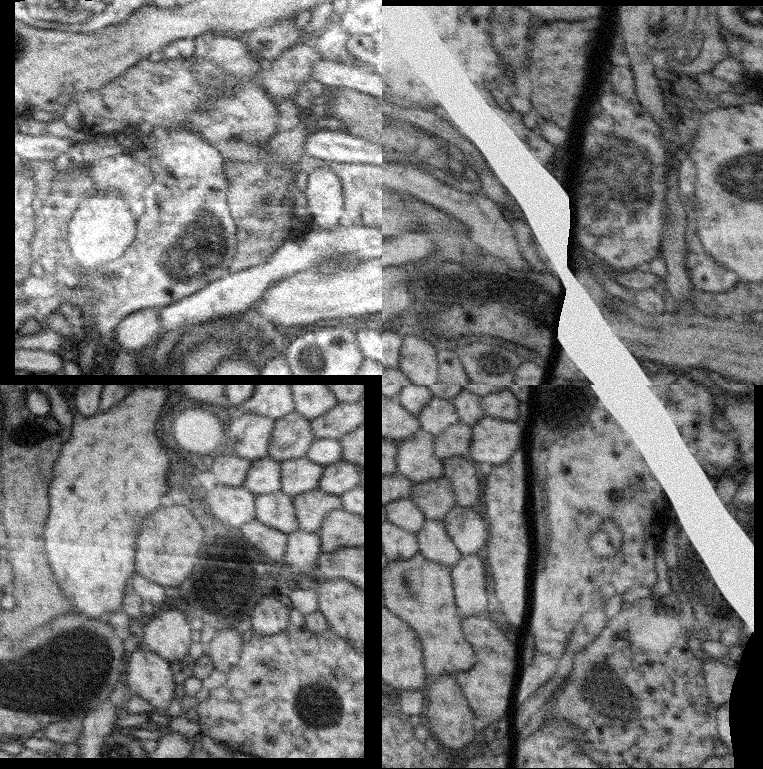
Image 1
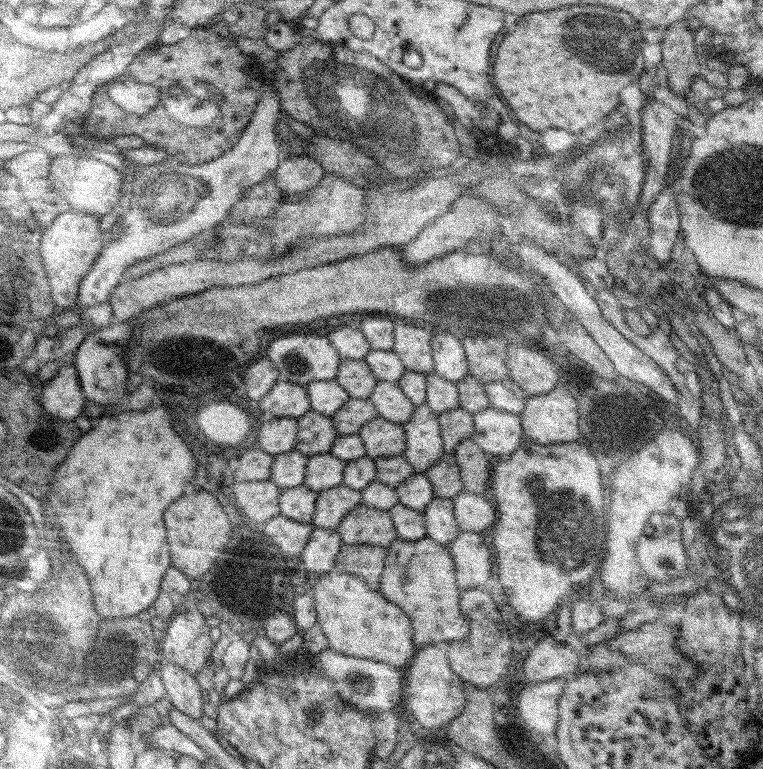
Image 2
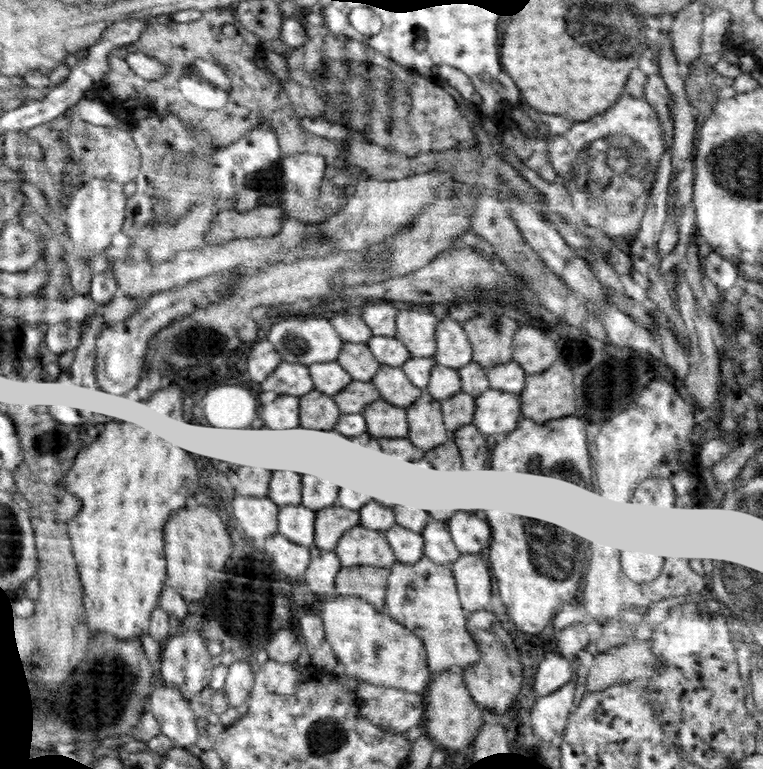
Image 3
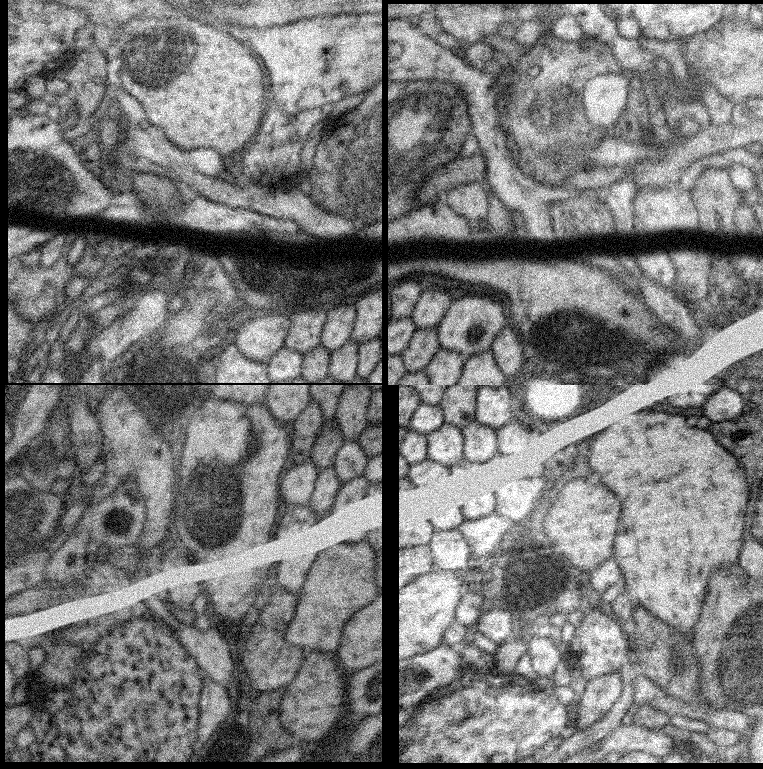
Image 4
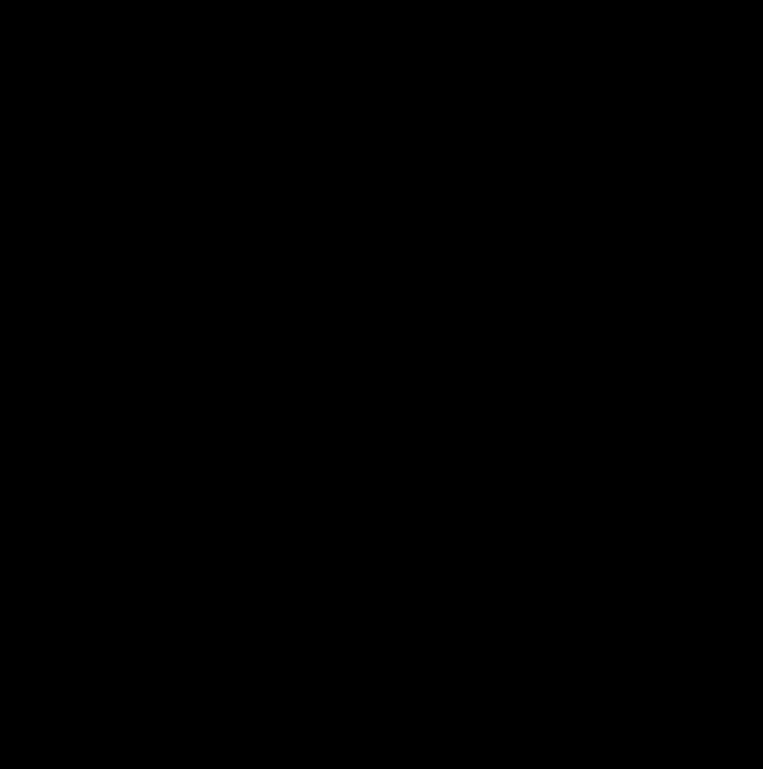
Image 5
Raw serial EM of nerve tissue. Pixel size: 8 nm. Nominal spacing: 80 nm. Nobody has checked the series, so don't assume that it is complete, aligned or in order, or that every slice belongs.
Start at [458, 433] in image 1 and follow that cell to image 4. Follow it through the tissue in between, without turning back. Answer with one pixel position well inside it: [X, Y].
[326, 390]

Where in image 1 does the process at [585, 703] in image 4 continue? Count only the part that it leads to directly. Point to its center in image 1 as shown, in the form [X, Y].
[149, 673]

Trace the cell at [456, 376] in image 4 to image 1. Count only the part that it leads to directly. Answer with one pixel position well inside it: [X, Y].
[312, 400]

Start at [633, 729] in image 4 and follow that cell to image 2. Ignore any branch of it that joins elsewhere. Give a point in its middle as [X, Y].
[167, 738]

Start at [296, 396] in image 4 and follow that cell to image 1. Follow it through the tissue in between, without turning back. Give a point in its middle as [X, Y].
[494, 440]

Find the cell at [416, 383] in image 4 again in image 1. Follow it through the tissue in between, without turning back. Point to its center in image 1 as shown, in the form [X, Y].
[344, 419]

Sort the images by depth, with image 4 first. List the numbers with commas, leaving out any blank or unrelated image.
4, 2, 3, 1

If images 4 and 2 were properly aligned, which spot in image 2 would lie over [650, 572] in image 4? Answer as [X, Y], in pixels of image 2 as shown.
[137, 579]

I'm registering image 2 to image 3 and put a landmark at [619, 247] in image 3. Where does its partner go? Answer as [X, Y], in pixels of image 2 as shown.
[611, 270]

